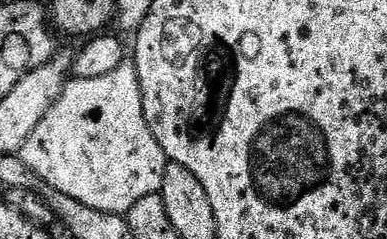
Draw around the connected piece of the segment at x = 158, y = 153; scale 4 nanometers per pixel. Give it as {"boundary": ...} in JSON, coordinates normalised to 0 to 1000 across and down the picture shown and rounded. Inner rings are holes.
{"boundary":[[[326,247],[297,297],[284,297],[284,314],[253,314],[251,326],[199,318],[194,335],[178,335],[168,351],[165,377],[155,389],[155,410],[129,448],[129,464],[119,464],[119,481],[98,515],[98,531],[88,531],[88,548],[67,582],[67,598],[52,623],[47,653],[57,665],[57,682],[67,682],[67,699],[78,699],[78,715],[88,715],[88,732],[98,732],[119,766],[129,766],[129,782],[150,782],[150,799],[160,799],[160,816],[181,816],[181,833],[202,833],[202,849],[222,849],[222,866],[243,866],[253,883],[328,900],[336,866],[346,866],[346,849],[367,816],[411,808],[424,745],[424,703],[439,682],[434,661],[424,653],[419,615],[408,615],[408,582],[398,582],[398,565],[377,515],[351,259],[341,247]]]}

